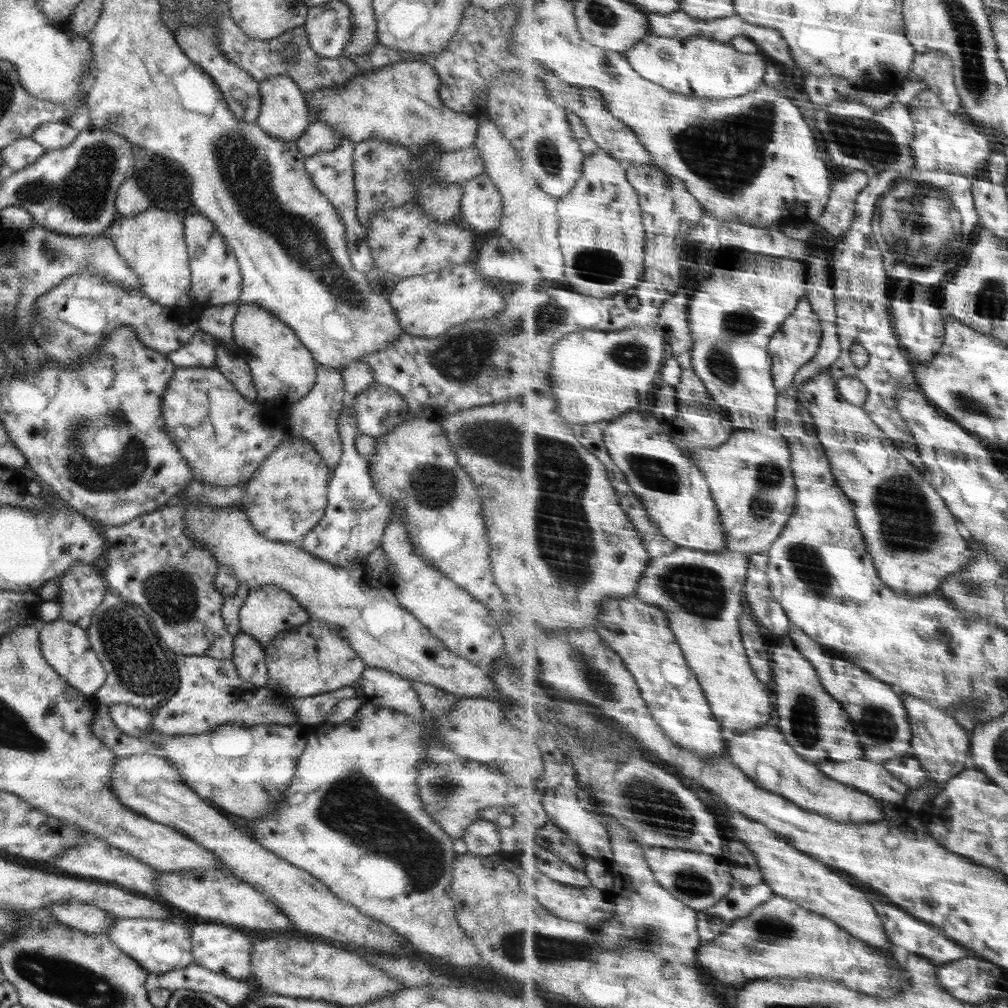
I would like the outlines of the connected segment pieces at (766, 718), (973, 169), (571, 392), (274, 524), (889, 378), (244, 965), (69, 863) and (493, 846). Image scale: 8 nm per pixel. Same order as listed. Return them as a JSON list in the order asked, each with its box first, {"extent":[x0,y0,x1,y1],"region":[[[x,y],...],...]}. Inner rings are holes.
[{"extent":[637,547,777,731],"region":[[[680,547],[666,556],[653,557],[642,578],[637,597],[656,605],[670,619],[670,626],[677,633],[678,641],[685,648],[686,658],[696,671],[706,696],[713,704],[714,714],[722,721],[726,730],[754,731],[768,726],[777,708],[775,691],[766,686],[754,671],[742,634],[742,612],[744,612],[744,584],[750,574],[750,555],[726,550],[712,552]]]},{"extent":[909,89,1000,177],"region":[[[932,89],[918,94],[909,104],[917,125],[917,139],[912,144],[912,152],[917,159],[917,168],[910,170],[915,174],[926,171],[950,171],[962,172],[967,175],[980,177],[987,174],[991,162],[991,156],[1000,148],[993,135],[970,118],[968,113],[952,112],[942,101],[942,97]]]},{"extent":[551,325,668,425],"region":[[[634,325],[620,332],[586,330],[586,332],[574,332],[570,336],[564,336],[564,340],[560,340],[556,348],[552,348],[551,373],[551,388],[559,401],[562,417],[566,417],[571,425],[590,425],[616,420],[630,410],[642,410],[642,402],[648,400],[652,390],[656,390],[666,360],[666,352],[668,352],[668,340],[666,340],[665,329],[660,325],[648,327]]]},{"extent":[244,436,332,543],"region":[[[290,436],[264,459],[246,482],[244,511],[252,528],[266,540],[299,543],[324,516],[332,469],[308,439]]]},{"extent":[831,170,929,476],"region":[[[888,170],[879,174],[873,175],[869,187],[862,191],[857,202],[857,215],[854,220],[854,226],[851,231],[845,236],[832,255],[831,265],[834,276],[834,290],[837,296],[837,317],[838,317],[838,330],[842,337],[842,354],[837,364],[832,365],[831,372],[833,380],[837,383],[843,381],[844,378],[856,377],[860,378],[866,387],[870,390],[870,397],[868,402],[865,403],[864,408],[870,413],[870,418],[881,427],[882,430],[888,434],[904,455],[909,458],[918,468],[921,469],[926,476],[929,476],[926,462],[922,460],[920,454],[920,444],[916,441],[914,434],[905,422],[906,418],[900,414],[900,408],[897,406],[897,393],[903,388],[918,388],[919,382],[917,376],[913,373],[912,363],[906,358],[905,350],[902,348],[899,335],[895,330],[893,316],[890,315],[889,300],[891,293],[891,284],[888,281],[890,277],[885,266],[885,256],[882,254],[876,233],[874,230],[874,219],[876,218],[877,207],[883,200],[885,194],[894,186],[894,183],[900,178],[910,178],[904,176],[900,170]],[[854,344],[862,344],[870,354],[870,361],[863,368],[858,368],[856,362],[852,360],[852,346]]]},{"extent":[190,922,252,981],"region":[[[191,922],[190,940],[192,940],[192,956],[194,963],[240,981],[250,980],[252,968],[250,968],[250,953],[252,953],[252,944],[248,936],[232,926],[222,925],[221,923]]]},{"extent":[47,835,158,898],"region":[[[86,835],[81,842],[69,846],[65,852],[61,853],[61,856],[56,856],[47,864],[62,868],[64,872],[70,872],[76,876],[86,876],[86,880],[98,880],[98,882],[112,884],[141,896],[149,898],[158,896],[158,890],[155,888],[156,871],[132,856],[126,855],[126,852],[121,852],[118,848],[113,848],[110,844],[92,835]]]},{"extent":[462,819,502,856],"region":[[[478,819],[466,828],[462,841],[468,846],[468,853],[476,856],[494,856],[502,853],[501,837],[496,824],[486,819]]]}]

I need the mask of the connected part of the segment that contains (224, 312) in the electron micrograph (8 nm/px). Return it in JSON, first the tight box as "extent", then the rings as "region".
{"extent":[197,304,237,342],"region":[[[225,304],[207,306],[198,314],[197,325],[200,329],[211,334],[217,341],[235,342],[233,322],[237,313],[237,305]]]}

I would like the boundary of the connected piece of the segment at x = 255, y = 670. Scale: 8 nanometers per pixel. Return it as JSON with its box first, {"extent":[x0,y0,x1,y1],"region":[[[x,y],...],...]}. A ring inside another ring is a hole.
{"extent":[232,631,267,686],"region":[[[244,631],[234,638],[232,662],[236,665],[238,675],[244,677],[252,684],[267,686],[267,668],[265,658],[265,647]]]}

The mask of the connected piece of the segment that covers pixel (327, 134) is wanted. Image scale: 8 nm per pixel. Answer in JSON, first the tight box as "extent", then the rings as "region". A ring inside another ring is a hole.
{"extent":[295,121,340,157],"region":[[[314,121],[305,130],[300,138],[295,140],[298,150],[303,156],[310,157],[318,152],[332,152],[340,144],[340,133],[327,124]]]}

